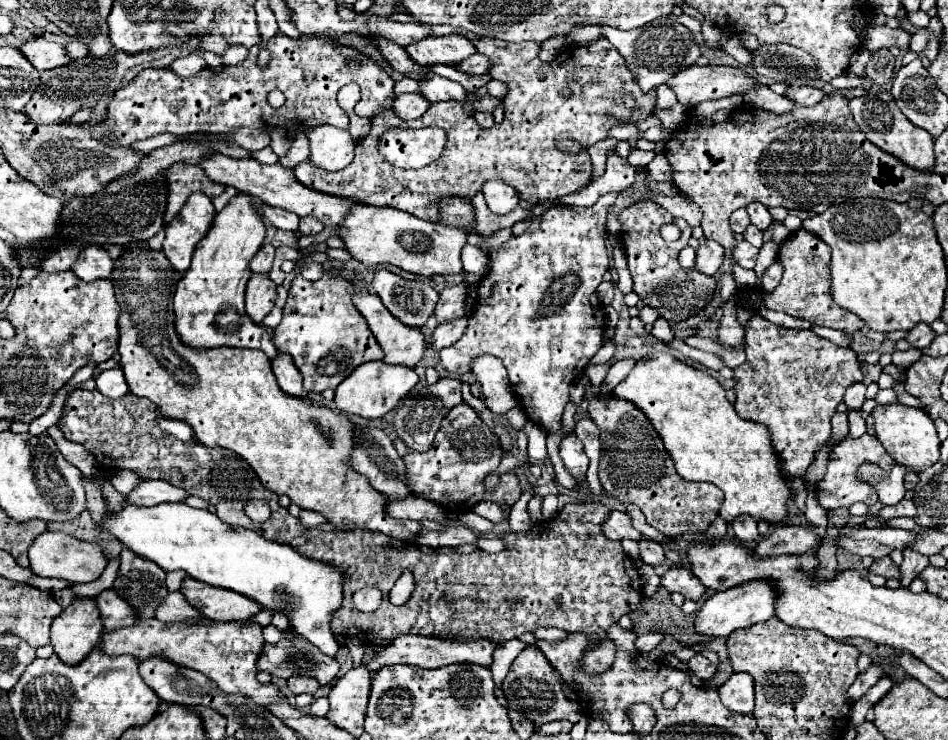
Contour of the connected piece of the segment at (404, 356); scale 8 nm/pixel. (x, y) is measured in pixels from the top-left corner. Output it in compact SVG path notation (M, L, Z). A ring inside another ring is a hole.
M352 289L352 303L356 305L356 309L366 319L366 323L368 323L372 335L376 337L378 345L384 349L384 361L386 363L390 363L390 365L406 365L406 367L416 367L420 363L422 353L426 349L426 341L424 341L424 335L420 333L420 329L406 327L406 325L398 323L398 319L394 319L394 315L390 315L390 311L386 311L386 307L382 307L382 301L374 293Z

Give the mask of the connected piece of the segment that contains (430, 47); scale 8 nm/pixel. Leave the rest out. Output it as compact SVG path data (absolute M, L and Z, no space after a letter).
M442 35L442 37L428 37L416 41L406 47L410 59L422 67L426 65L454 65L470 55L474 55L474 45L462 35Z

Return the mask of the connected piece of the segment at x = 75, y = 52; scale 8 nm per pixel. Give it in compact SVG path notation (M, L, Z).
M70 41L64 45L64 49L70 55L70 59L78 59L78 57L88 55L88 47L84 47L84 43L80 43L80 41Z

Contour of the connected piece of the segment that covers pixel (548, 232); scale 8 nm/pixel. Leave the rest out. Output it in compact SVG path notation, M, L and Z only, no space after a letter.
M604 195L594 207L552 207L538 219L532 219L522 235L510 237L500 247L494 247L490 251L490 271L478 285L478 301L468 317L464 335L452 347L440 351L442 367L456 375L472 373L472 361L482 353L498 357L508 371L512 391L520 399L528 419L550 433L560 429L560 417L568 403L572 381L602 347L606 313L596 297L596 287L602 283L602 275L610 265L610 255L604 245L606 207L614 203L616 197L618 195Z

